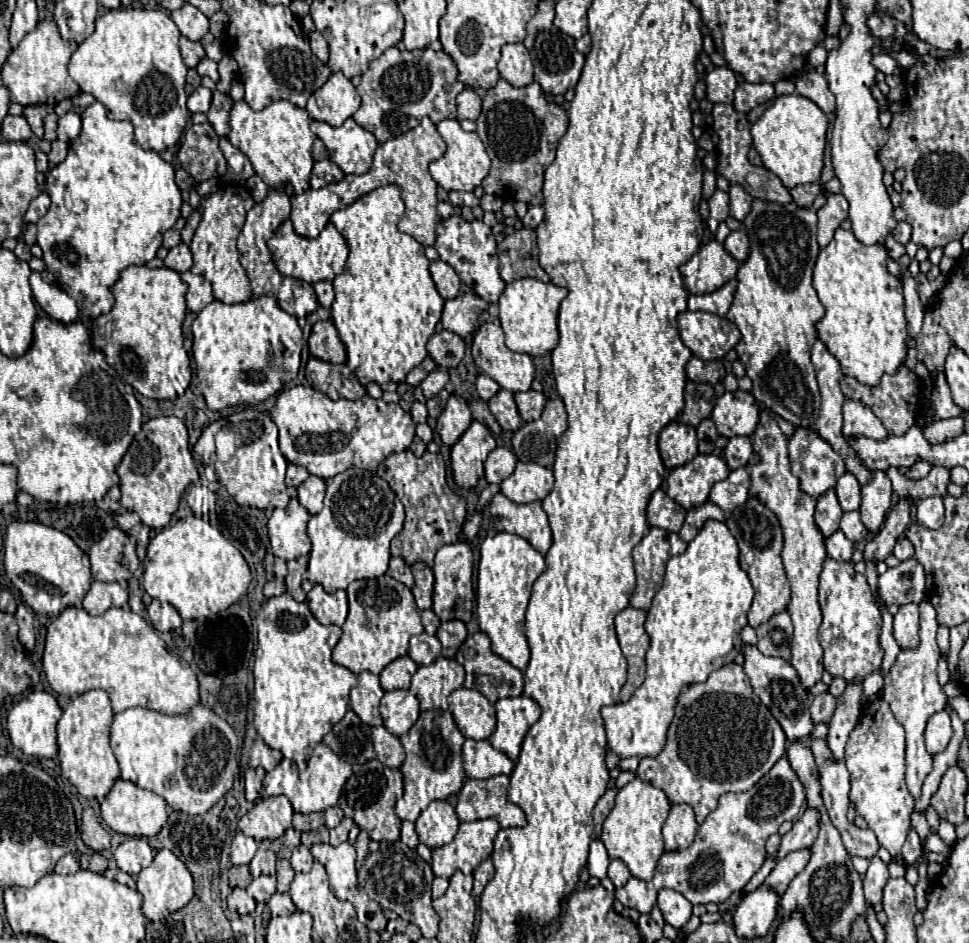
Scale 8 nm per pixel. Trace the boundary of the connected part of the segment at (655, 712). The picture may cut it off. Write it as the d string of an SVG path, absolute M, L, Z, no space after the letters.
M709 519L689 543L687 551L669 559L663 585L653 597L645 623L651 637L645 681L629 701L601 709L611 751L623 759L631 755L655 757L663 749L681 689L705 681L709 673L721 669L739 655L743 647L741 629L747 625L751 601L753 587L739 565L735 537L723 521L717 523Z

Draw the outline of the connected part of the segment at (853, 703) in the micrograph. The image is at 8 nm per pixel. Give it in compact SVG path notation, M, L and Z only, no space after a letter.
M853 683L853 687L845 687L845 691L837 699L837 709L833 713L833 719L829 723L829 735L827 743L833 751L835 759L843 759L845 743L849 739L851 729L857 725L857 719L861 717L863 709L863 683Z

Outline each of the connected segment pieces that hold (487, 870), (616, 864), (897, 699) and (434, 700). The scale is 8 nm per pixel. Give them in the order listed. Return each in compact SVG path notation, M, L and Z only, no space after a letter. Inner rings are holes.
M485 859L485 861L477 867L477 871L473 873L473 877L475 877L473 897L479 897L479 895L483 893L485 885L493 879L493 873L495 873L495 867L493 867L493 861L491 861L491 859Z
M615 859L615 861L611 861L611 865L609 865L609 875L607 875L607 877L613 881L615 887L623 887L623 885L631 879L631 873L629 873L629 869L625 867L623 861Z
M925 599L919 603L919 613L921 613L921 623L919 623L919 647L905 651L901 649L897 655L895 665L891 667L891 671L885 675L885 685L883 685L883 699L891 705L893 715L897 717L897 721L905 727L907 731L907 771L905 771L905 781L909 787L909 793L919 799L921 797L921 787L925 777L931 773L933 769L933 757L927 753L925 749L925 741L923 741L923 731L925 731L925 723L927 719L935 713L941 711L947 697L937 681L937 661L941 657L939 645L935 641L937 635L937 611L935 607Z
M437 657L431 665L419 667L409 691L419 699L421 709L447 709L451 691L463 687L465 671L455 659Z

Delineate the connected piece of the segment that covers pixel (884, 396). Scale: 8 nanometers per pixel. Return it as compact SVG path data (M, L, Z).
M905 363L897 369L895 375L883 375L879 385L875 385L875 387L863 385L853 377L845 377L843 379L843 393L847 399L861 401L865 407L869 407L881 419L881 423L887 427L887 431L893 435L905 435L905 431L909 431L909 427L915 425L915 417L917 417L922 400L921 381L919 381L917 373L911 371Z

